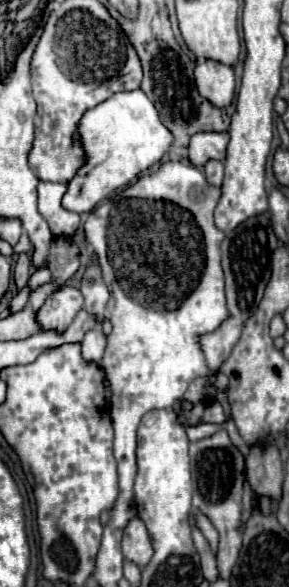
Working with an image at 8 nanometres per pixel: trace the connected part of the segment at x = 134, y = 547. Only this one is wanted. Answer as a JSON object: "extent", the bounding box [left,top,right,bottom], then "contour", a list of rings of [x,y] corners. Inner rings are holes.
{"extent":[122,517,154,567],"contour":[[[138,517],[130,519],[128,525],[124,527],[124,537],[122,537],[124,559],[142,567],[150,561],[152,553],[154,553],[154,549],[152,549],[152,543],[150,543],[150,535],[144,527],[144,521],[138,519]]]}

